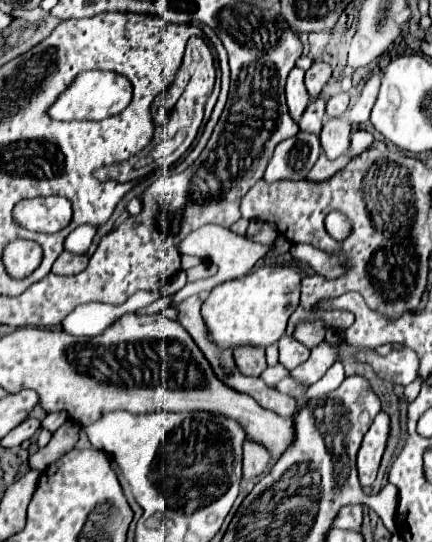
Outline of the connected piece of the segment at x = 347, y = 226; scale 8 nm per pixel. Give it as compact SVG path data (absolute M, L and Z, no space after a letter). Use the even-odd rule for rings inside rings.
M339 211L330 212L324 223L327 232L338 242L345 240L352 229L350 222Z

